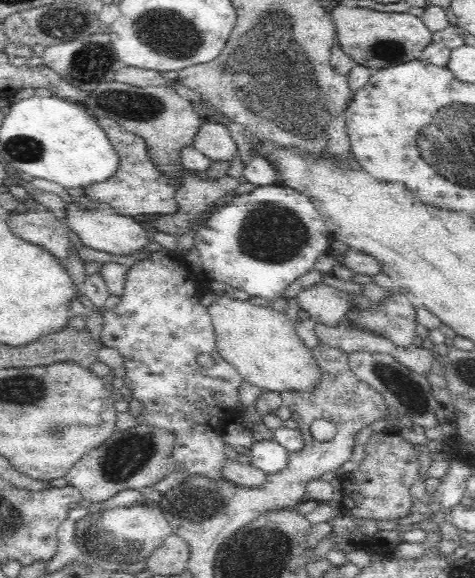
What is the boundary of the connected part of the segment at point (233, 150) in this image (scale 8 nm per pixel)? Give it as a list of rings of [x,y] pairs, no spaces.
[[[206,119],[194,138],[193,148],[214,162],[230,163],[237,153],[237,145],[229,129],[222,124]]]

